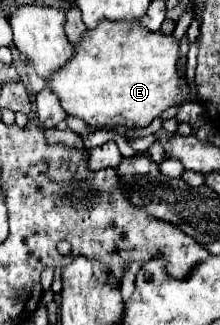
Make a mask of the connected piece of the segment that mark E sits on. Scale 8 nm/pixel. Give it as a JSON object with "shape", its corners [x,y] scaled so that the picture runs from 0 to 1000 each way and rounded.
{"shape":[[[468,62],[459,80],[395,92],[368,142],[341,148],[323,197],[295,197],[295,209],[250,222],[232,246],[186,246],[132,197],[114,197],[114,222],[132,271],[159,289],[195,271],[232,271],[268,295],[305,351],[332,351],[414,388],[559,382],[659,394],[741,338],[895,308],[814,185],[814,123],[786,105],[750,111],[732,92],[677,98],[632,62]]]}

